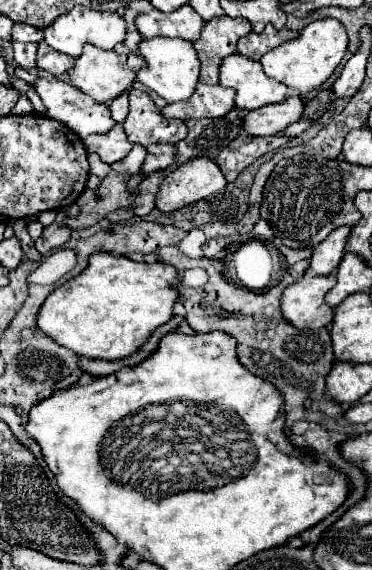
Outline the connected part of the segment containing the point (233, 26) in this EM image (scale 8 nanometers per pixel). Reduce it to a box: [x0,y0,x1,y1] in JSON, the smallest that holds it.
[194,16,252,84]

